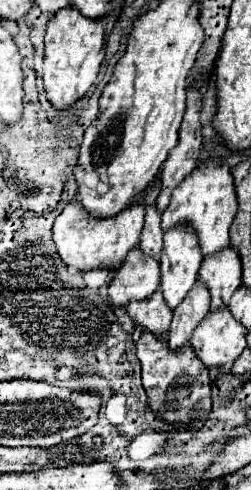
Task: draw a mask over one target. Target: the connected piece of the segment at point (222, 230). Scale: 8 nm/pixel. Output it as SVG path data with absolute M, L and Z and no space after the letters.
M206 160L198 166L190 178L186 178L180 186L174 188L170 206L162 214L162 230L174 230L178 226L194 228L198 236L198 246L204 256L218 254L230 248L228 228L234 220L234 182L230 178L230 168L220 162Z

